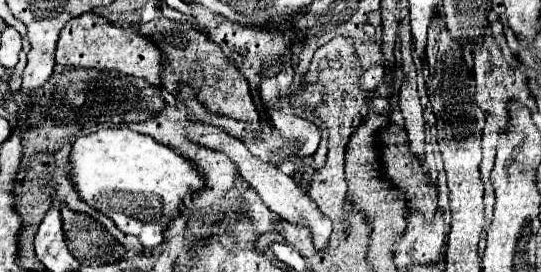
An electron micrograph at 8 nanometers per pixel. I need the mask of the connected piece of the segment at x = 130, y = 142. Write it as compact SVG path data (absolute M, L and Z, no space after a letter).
M101 128L93 134L77 138L69 154L69 178L83 202L111 218L119 230L137 236L145 250L161 246L161 234L177 216L179 208L183 206L183 198L203 188L203 178L197 168L179 152L155 142L151 136L119 128Z

